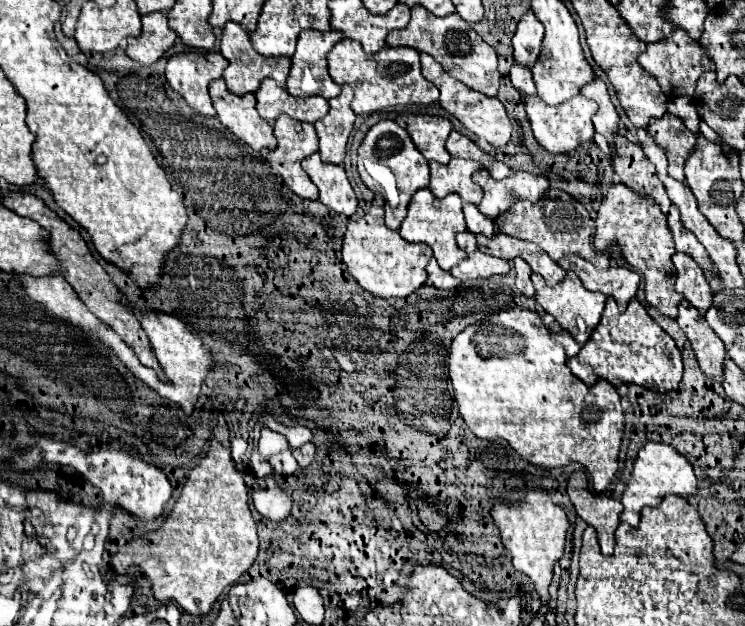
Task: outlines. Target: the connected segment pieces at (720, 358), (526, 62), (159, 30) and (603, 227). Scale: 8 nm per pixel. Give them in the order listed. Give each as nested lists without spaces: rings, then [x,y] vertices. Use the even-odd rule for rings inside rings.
[[[686,300],[684,304],[680,304],[680,316],[676,318],[676,322],[690,340],[700,370],[708,378],[720,380],[724,372],[726,352],[724,352],[724,344],[720,344],[720,338],[712,332],[712,328],[708,328],[708,322],[700,320],[696,308],[692,308]]]
[[[534,12],[524,14],[512,38],[514,62],[532,68],[542,50],[542,36],[544,36],[544,26],[536,20]]]
[[[160,12],[142,18],[142,34],[126,38],[126,54],[140,64],[154,64],[176,42],[176,34],[168,28],[168,18]]]
[[[614,184],[606,198],[602,200],[602,206],[598,210],[596,218],[596,236],[594,246],[598,252],[606,252],[610,246],[618,246],[622,258],[644,276],[646,280],[646,300],[650,306],[658,308],[664,316],[676,318],[678,316],[678,304],[684,300],[676,290],[676,270],[672,264],[674,244],[672,244],[672,232],[668,232],[668,226],[664,224],[664,216],[652,200],[644,196],[636,196],[636,192],[624,188],[622,184]]]

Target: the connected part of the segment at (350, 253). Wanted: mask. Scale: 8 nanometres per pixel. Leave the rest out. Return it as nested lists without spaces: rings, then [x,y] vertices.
[[[366,214],[356,222],[348,222],[342,256],[350,274],[364,290],[380,298],[400,298],[416,292],[424,284],[424,268],[432,258],[432,250],[424,244],[408,244],[396,230],[386,228],[382,216]]]

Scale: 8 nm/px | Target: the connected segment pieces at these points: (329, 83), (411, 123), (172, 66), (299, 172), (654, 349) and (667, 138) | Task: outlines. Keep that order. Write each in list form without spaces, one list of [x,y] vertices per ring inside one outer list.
[[[312,30],[300,32],[296,52],[290,58],[292,64],[290,64],[290,74],[286,80],[286,92],[292,96],[298,96],[298,98],[308,98],[308,96],[322,96],[326,100],[336,98],[340,94],[340,86],[328,74],[326,54],[342,38],[344,36],[340,36],[340,32],[312,32]]]
[[[402,114],[396,118],[396,122],[410,134],[412,142],[426,160],[434,160],[438,164],[450,162],[450,154],[444,148],[446,138],[452,132],[450,120],[440,116]]]
[[[182,52],[168,58],[166,80],[194,110],[198,110],[204,116],[216,116],[216,110],[208,96],[208,84],[220,78],[226,66],[228,66],[228,60],[220,52]]]
[[[280,116],[274,124],[274,136],[278,138],[278,148],[274,152],[262,152],[262,156],[270,162],[270,166],[274,170],[280,172],[280,176],[284,178],[284,182],[292,188],[294,194],[298,194],[300,198],[304,200],[318,200],[318,192],[316,192],[316,186],[312,184],[312,180],[308,178],[308,174],[302,170],[300,162],[318,152],[318,138],[316,138],[316,132],[314,132],[314,126],[308,124],[308,122],[298,122],[298,120],[292,120],[290,116]]]
[[[634,298],[624,312],[616,310],[614,300],[606,300],[600,324],[590,334],[590,340],[574,358],[568,358],[568,368],[586,386],[596,380],[608,380],[612,386],[636,384],[654,392],[670,392],[682,380],[682,356],[676,342],[648,316],[646,308]]]
[[[664,114],[662,118],[650,120],[648,124],[654,140],[666,150],[668,174],[676,180],[684,180],[684,162],[696,148],[696,134],[690,132],[680,118]]]

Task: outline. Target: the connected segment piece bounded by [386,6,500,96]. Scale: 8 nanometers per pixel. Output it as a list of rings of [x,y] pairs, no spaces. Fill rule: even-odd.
[[[412,8],[412,18],[408,22],[406,28],[402,30],[392,30],[386,36],[386,44],[388,46],[406,46],[406,48],[414,48],[418,52],[426,52],[430,54],[452,78],[464,82],[468,88],[474,88],[486,96],[496,96],[498,92],[498,82],[500,82],[500,74],[498,74],[498,64],[496,64],[496,50],[486,44],[476,30],[470,24],[464,24],[464,20],[460,20],[460,16],[450,14],[450,16],[432,16],[426,8]]]

